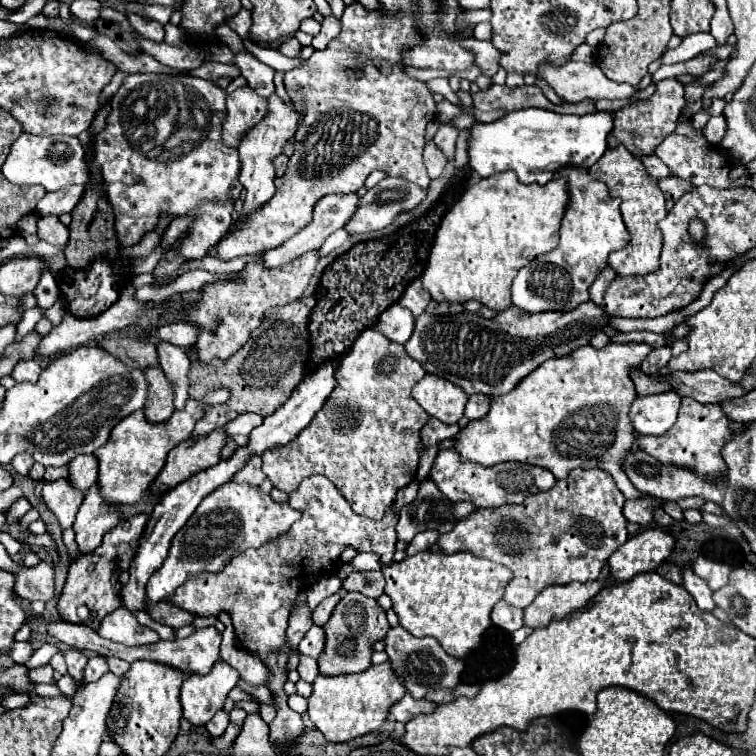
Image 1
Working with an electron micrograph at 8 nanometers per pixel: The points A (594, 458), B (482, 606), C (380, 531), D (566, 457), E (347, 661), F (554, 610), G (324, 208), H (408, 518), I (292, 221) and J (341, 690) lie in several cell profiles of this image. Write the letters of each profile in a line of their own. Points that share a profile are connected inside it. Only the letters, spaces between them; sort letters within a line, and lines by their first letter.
A D
B
C
E
F
G
H
I
J

